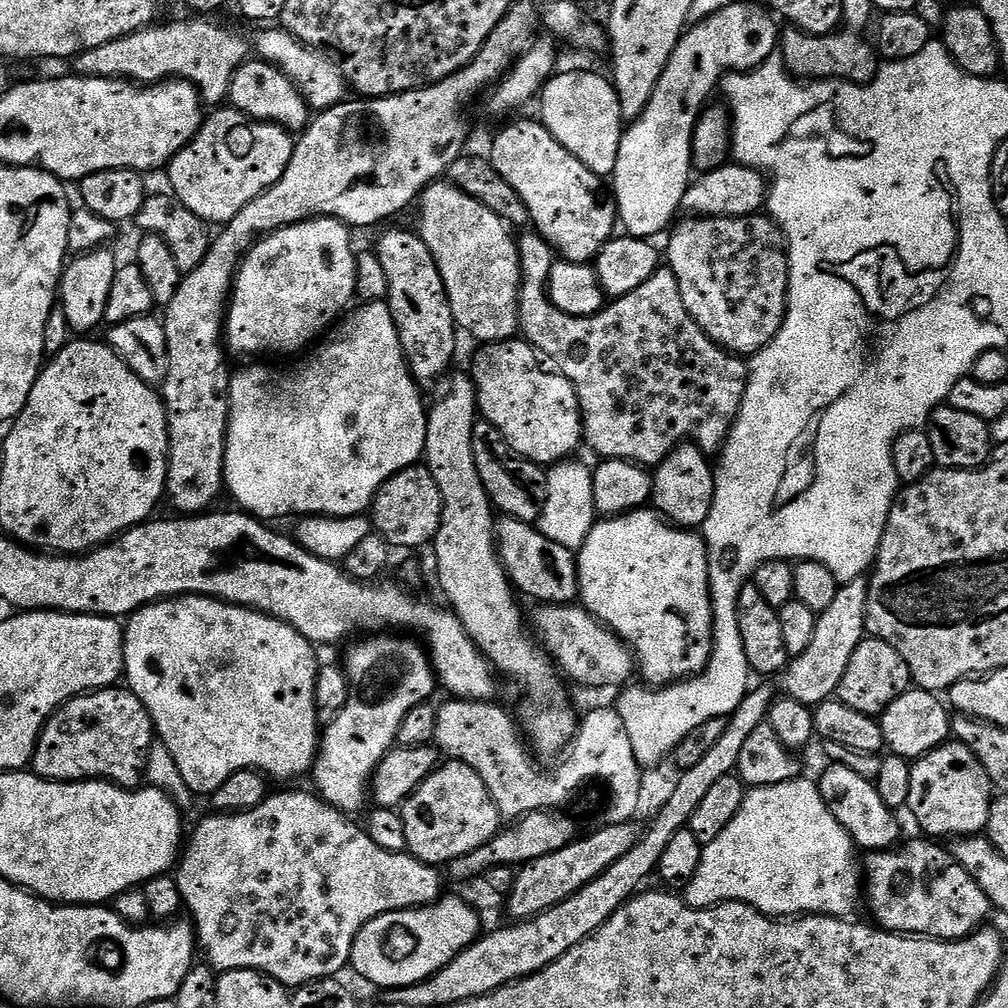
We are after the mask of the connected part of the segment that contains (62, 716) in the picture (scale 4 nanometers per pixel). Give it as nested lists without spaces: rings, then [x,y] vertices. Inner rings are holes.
[[[124,686],[101,688],[91,694],[74,697],[44,723],[30,768],[41,780],[71,782],[102,779],[118,784],[122,788],[135,790],[145,783],[144,771],[148,762],[148,751],[151,750],[153,743],[152,719],[138,697]]]

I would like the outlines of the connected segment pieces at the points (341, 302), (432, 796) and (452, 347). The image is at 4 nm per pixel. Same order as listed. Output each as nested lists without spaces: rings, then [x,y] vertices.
[[[320,216],[260,239],[241,262],[232,286],[226,309],[227,351],[256,356],[252,358],[288,356],[319,341],[357,299],[358,252],[352,249],[351,235],[341,220]]]
[[[449,759],[418,786],[418,790],[402,805],[408,852],[423,864],[444,866],[462,854],[470,854],[491,840],[502,828],[502,817],[486,783],[470,766]]]
[[[392,228],[374,245],[374,251],[386,270],[386,303],[396,323],[412,376],[424,386],[439,376],[447,377],[448,367],[456,356],[458,329],[448,305],[442,274],[426,242],[421,240],[415,231],[403,232],[400,228]]]

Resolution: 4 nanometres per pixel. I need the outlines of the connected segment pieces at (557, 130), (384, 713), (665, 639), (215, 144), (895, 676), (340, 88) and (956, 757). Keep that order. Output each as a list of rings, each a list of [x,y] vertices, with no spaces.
[[[564,72],[553,75],[552,79],[544,85],[539,97],[540,116],[548,133],[555,138],[582,166],[586,166],[595,176],[601,178],[611,177],[614,166],[618,162],[618,146],[621,135],[626,127],[626,121],[620,114],[620,103],[616,87],[612,85],[607,75],[599,76],[596,72]]]
[[[368,638],[365,644],[353,643],[348,657],[342,660],[352,693],[342,714],[338,714],[338,718],[323,729],[320,751],[310,773],[310,780],[316,783],[315,791],[320,799],[353,818],[359,817],[359,812],[363,813],[369,807],[372,775],[376,773],[382,758],[396,744],[402,718],[406,718],[406,714],[410,714],[410,710],[419,704],[429,703],[433,699],[432,695],[438,692],[438,681],[429,653],[419,643],[416,645],[407,644],[404,640],[380,639],[384,638]]]
[[[637,510],[624,516],[604,518],[592,527],[586,542],[578,549],[576,569],[580,579],[579,599],[583,607],[587,608],[601,624],[608,625],[632,649],[639,675],[644,675],[649,685],[667,686],[675,684],[678,680],[687,680],[689,676],[698,675],[708,665],[708,659],[712,656],[712,591],[708,585],[708,547],[704,545],[703,535],[675,527],[652,510]]]
[[[231,106],[213,112],[201,124],[200,133],[167,165],[166,173],[172,183],[171,195],[182,201],[186,210],[198,214],[209,225],[223,226],[242,206],[254,202],[282,178],[292,157],[294,140],[279,124],[250,120]]]
[[[865,638],[850,657],[850,666],[846,666],[846,674],[842,674],[836,696],[846,706],[850,706],[850,710],[858,710],[858,714],[879,717],[890,706],[890,702],[912,687],[910,666],[906,666],[902,654],[898,654],[898,650],[894,650],[894,646],[884,640]]]
[[[279,26],[265,28],[268,28],[265,32],[257,34],[256,44],[254,40],[255,55],[285,72],[292,79],[297,90],[303,94],[309,109],[322,113],[336,104],[345,103],[350,89],[331,56],[315,48],[307,48],[301,40],[296,40]]]
[[[945,742],[912,764],[910,798],[907,811],[912,812],[921,833],[932,838],[963,838],[983,833],[988,827],[994,789],[982,762],[966,746]]]

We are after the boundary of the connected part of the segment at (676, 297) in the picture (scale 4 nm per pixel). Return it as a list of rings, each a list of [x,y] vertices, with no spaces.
[[[521,235],[516,246],[520,259],[520,332],[523,339],[527,340],[541,357],[549,356],[556,363],[553,364],[555,371],[559,372],[561,376],[565,376],[574,386],[584,418],[584,440],[597,452],[597,457],[606,460],[629,460],[632,464],[641,466],[655,466],[662,463],[679,444],[685,442],[695,444],[705,454],[719,453],[727,442],[728,435],[732,433],[732,427],[740,413],[740,407],[748,389],[748,366],[739,355],[729,352],[728,349],[720,347],[716,341],[711,340],[702,330],[702,326],[698,326],[698,322],[694,322],[694,318],[682,302],[682,290],[678,290],[678,278],[674,278],[671,268],[667,266],[657,268],[656,273],[650,279],[642,282],[642,286],[638,286],[638,290],[625,296],[615,297],[604,311],[599,312],[596,316],[571,316],[558,310],[558,306],[554,306],[552,299],[548,296],[548,279],[552,268],[558,263],[557,253],[543,236],[531,235]]]

